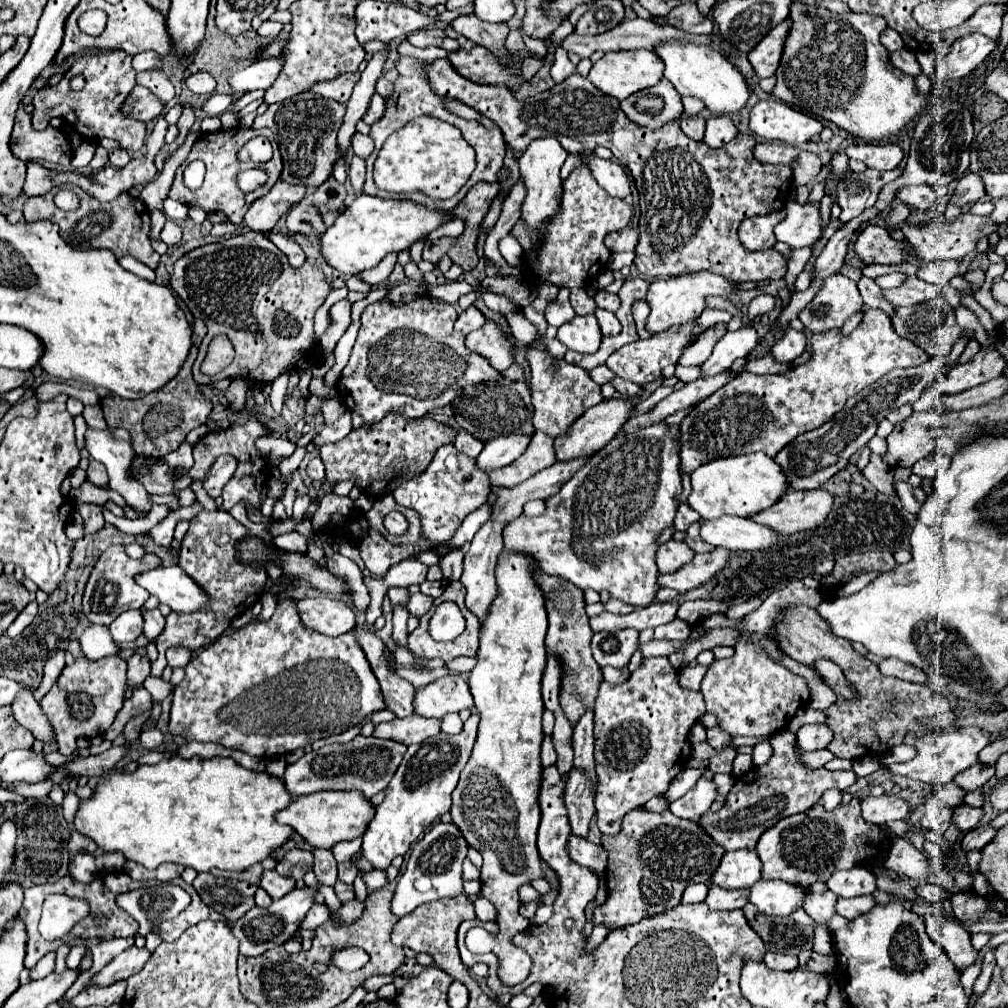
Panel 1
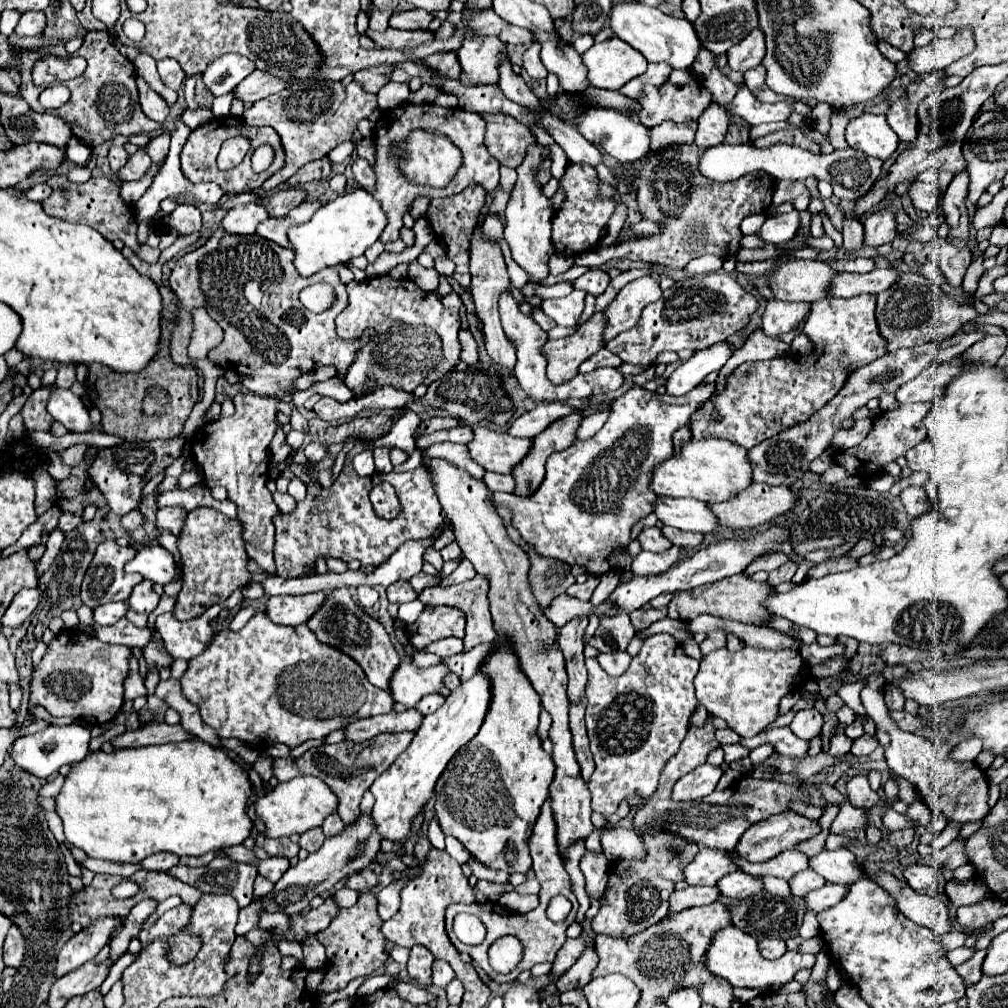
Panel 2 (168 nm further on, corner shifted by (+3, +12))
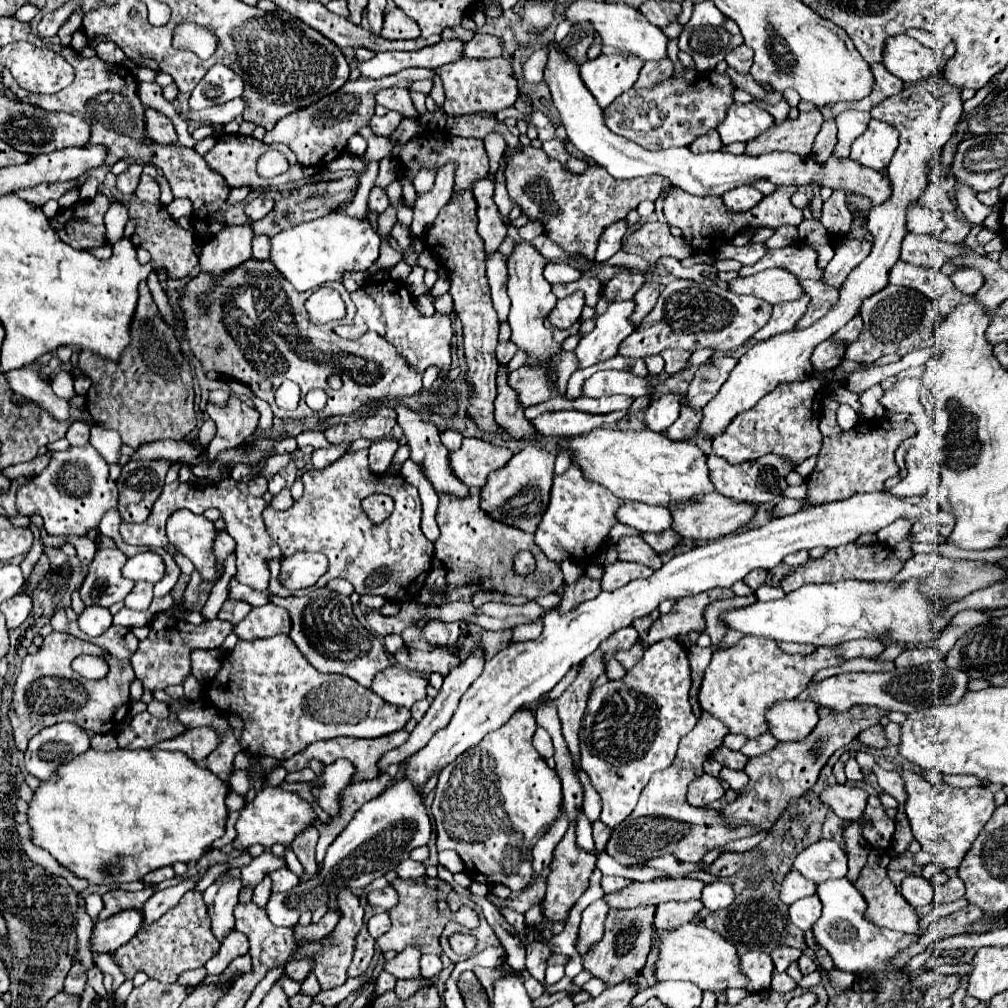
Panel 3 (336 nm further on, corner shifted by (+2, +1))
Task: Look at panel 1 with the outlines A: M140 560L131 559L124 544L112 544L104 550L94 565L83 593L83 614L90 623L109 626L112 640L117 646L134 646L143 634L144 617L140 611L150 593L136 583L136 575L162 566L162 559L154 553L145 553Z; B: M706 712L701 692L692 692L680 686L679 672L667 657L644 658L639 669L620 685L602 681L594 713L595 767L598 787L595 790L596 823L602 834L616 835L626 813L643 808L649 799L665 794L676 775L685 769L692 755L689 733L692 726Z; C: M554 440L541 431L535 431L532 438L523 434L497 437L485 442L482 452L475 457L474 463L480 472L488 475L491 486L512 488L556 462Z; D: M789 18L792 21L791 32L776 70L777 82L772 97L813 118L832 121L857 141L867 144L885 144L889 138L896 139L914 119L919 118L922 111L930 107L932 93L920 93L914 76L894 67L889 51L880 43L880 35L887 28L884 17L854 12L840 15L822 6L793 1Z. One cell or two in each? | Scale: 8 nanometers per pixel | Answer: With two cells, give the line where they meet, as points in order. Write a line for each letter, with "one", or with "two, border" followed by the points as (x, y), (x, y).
A: two, border (139, 610), (126, 610), (108, 625)
B: one
C: two, border (531, 438), (525, 449), (512, 462), (491, 470), (487, 474)
D: one

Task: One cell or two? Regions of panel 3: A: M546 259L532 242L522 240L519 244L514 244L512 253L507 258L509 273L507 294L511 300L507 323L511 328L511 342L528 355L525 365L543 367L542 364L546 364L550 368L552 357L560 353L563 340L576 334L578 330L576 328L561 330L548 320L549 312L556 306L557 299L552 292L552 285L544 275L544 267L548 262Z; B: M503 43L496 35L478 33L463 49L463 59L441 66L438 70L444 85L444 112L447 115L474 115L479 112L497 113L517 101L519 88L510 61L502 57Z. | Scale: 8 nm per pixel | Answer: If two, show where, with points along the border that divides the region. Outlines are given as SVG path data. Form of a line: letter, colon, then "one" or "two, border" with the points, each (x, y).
A: one
B: two, border (501, 55), (492, 57), (463, 57)

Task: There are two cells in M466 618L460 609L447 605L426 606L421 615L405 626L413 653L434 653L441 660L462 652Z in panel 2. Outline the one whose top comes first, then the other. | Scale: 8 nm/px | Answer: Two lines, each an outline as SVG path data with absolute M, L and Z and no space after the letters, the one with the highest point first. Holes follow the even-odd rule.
M447 605L426 606L421 615L405 626L411 649L423 648L445 638L465 636L466 618L460 609Z
M445 638L438 642L429 643L429 645L423 648L414 648L412 651L413 653L434 653L434 655L440 657L441 660L448 660L448 657L458 655L462 652L462 639Z

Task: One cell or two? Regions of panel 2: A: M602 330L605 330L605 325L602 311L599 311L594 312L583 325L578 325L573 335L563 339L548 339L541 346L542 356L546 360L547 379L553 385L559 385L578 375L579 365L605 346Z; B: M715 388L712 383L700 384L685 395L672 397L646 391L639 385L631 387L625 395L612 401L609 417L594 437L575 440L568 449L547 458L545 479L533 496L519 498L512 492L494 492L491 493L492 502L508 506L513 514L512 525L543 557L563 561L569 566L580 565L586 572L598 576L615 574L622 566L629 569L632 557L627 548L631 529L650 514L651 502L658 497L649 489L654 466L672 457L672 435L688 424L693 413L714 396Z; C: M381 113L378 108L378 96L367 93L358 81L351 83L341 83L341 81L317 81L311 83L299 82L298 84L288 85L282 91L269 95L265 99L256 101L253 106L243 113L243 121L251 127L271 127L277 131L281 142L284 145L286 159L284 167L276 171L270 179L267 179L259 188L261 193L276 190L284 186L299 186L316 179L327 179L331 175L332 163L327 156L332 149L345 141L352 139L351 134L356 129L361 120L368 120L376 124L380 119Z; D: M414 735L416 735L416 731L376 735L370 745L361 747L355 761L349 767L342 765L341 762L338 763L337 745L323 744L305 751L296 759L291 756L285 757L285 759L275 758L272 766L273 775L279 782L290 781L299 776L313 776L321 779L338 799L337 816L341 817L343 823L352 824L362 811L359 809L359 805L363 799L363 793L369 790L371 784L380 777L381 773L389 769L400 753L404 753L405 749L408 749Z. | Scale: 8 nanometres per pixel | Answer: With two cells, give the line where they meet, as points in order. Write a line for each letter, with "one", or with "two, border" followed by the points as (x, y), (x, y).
A: one
B: one
C: two, border (326, 156), (320, 156), (303, 164), (284, 184)
D: one

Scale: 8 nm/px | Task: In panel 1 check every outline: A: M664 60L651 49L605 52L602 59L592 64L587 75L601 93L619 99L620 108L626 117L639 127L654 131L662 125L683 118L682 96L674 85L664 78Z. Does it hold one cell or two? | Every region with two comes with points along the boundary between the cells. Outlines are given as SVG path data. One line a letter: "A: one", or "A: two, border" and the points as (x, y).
A: two, border (663, 78), (649, 87), (626, 96), (619, 102)

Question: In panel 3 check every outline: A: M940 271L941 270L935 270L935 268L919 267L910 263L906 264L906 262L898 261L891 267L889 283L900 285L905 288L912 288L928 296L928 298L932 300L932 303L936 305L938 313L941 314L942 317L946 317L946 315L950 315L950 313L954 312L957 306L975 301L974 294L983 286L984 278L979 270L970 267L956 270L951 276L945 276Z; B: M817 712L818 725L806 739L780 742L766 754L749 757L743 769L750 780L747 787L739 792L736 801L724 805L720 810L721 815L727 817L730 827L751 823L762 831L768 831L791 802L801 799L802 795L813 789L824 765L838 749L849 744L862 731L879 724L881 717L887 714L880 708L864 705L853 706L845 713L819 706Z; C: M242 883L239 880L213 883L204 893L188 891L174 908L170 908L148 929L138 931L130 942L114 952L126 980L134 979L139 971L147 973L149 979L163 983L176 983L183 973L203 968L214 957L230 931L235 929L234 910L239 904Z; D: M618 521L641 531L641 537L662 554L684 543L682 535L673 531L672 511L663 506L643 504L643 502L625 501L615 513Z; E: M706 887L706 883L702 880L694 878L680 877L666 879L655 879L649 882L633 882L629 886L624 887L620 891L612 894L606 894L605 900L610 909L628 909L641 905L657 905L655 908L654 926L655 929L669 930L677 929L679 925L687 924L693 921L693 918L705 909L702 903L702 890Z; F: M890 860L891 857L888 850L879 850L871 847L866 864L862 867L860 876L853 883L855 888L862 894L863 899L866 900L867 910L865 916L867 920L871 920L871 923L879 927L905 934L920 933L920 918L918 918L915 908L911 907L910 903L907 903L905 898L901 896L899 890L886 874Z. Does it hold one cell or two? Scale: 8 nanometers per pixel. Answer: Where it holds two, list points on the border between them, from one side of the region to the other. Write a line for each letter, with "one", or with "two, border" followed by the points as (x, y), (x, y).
A: two, border (949, 276), (953, 285), (959, 291), (973, 295)
B: one
C: two, border (203, 893), (202, 901), (209, 919), (210, 930), (220, 943)
D: two, border (672, 529), (657, 532), (642, 533)
E: two, border (700, 899), (669, 900), (656, 904)
F: one

